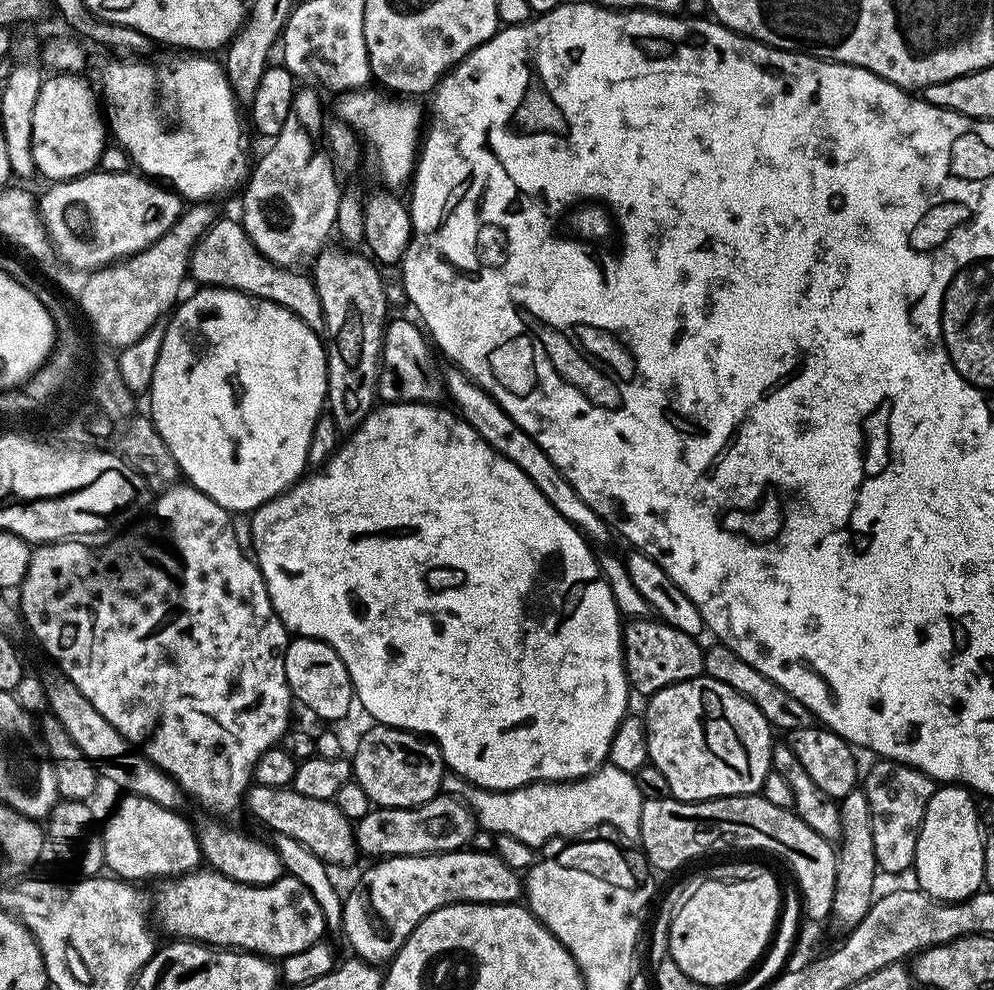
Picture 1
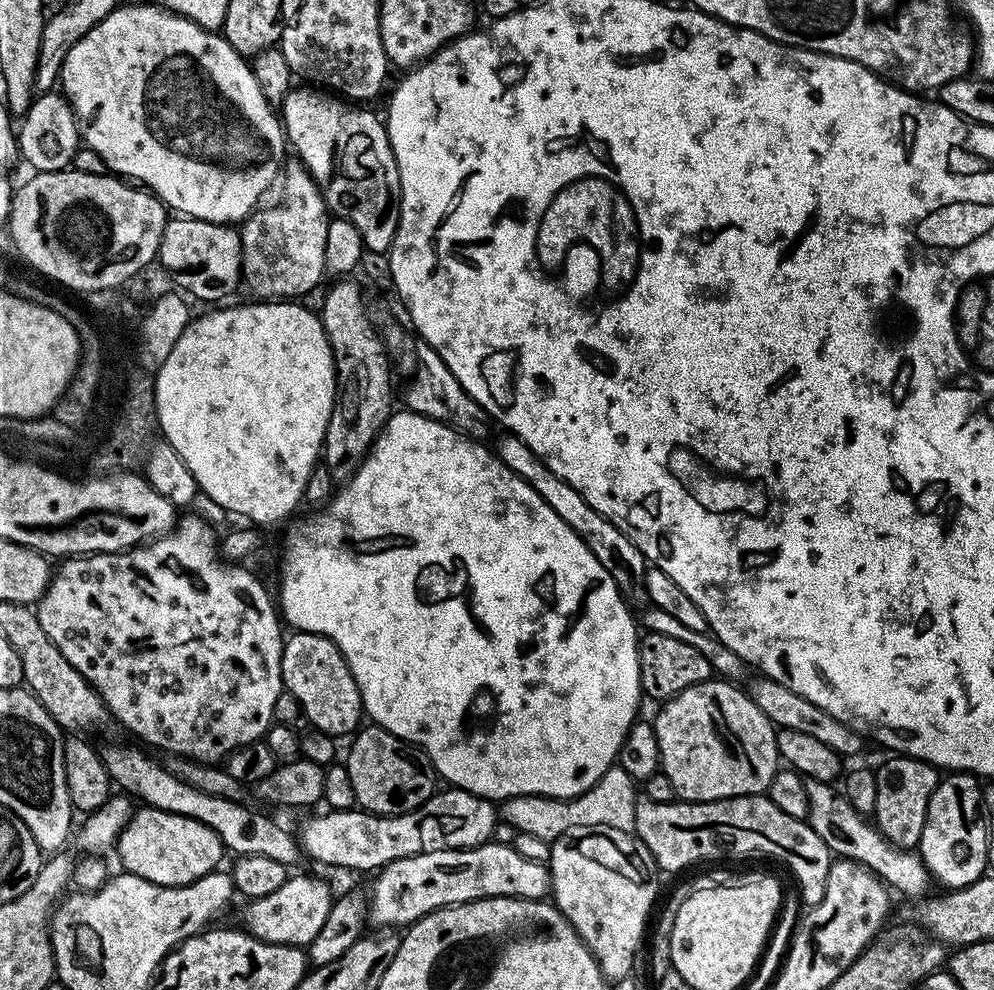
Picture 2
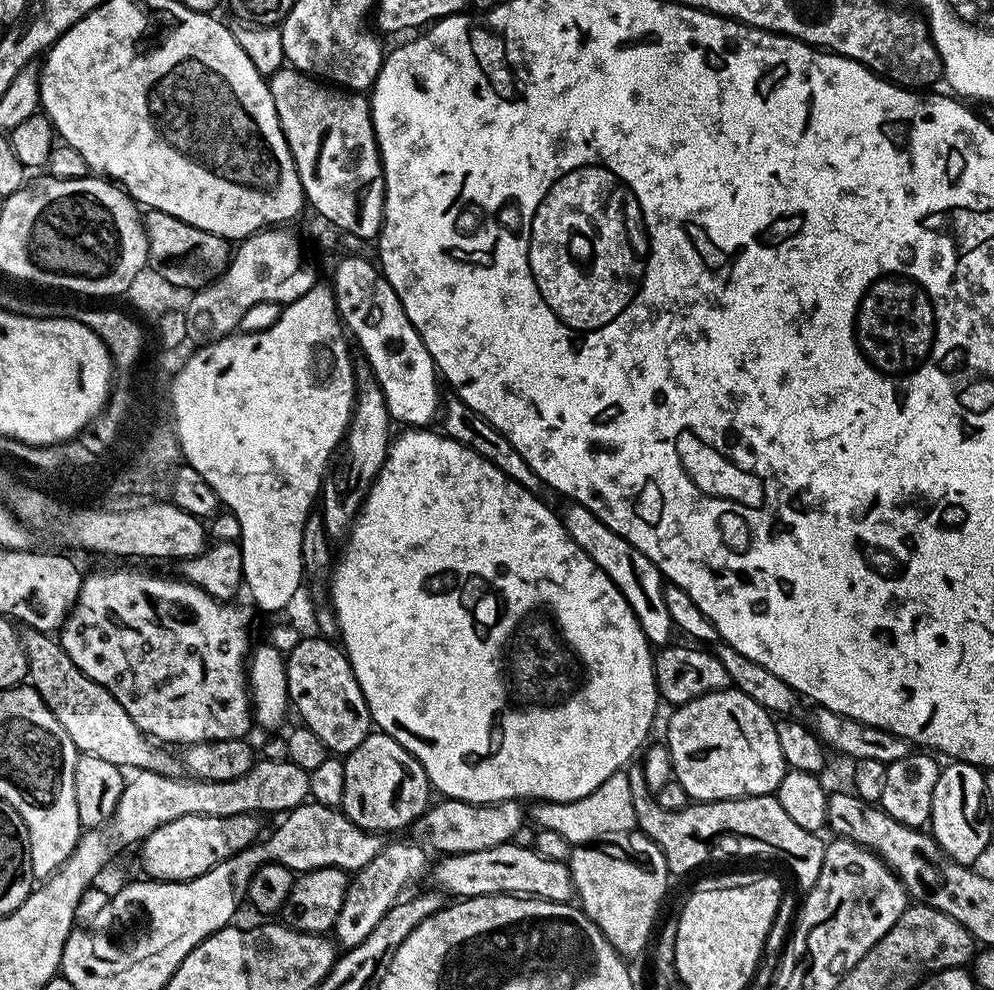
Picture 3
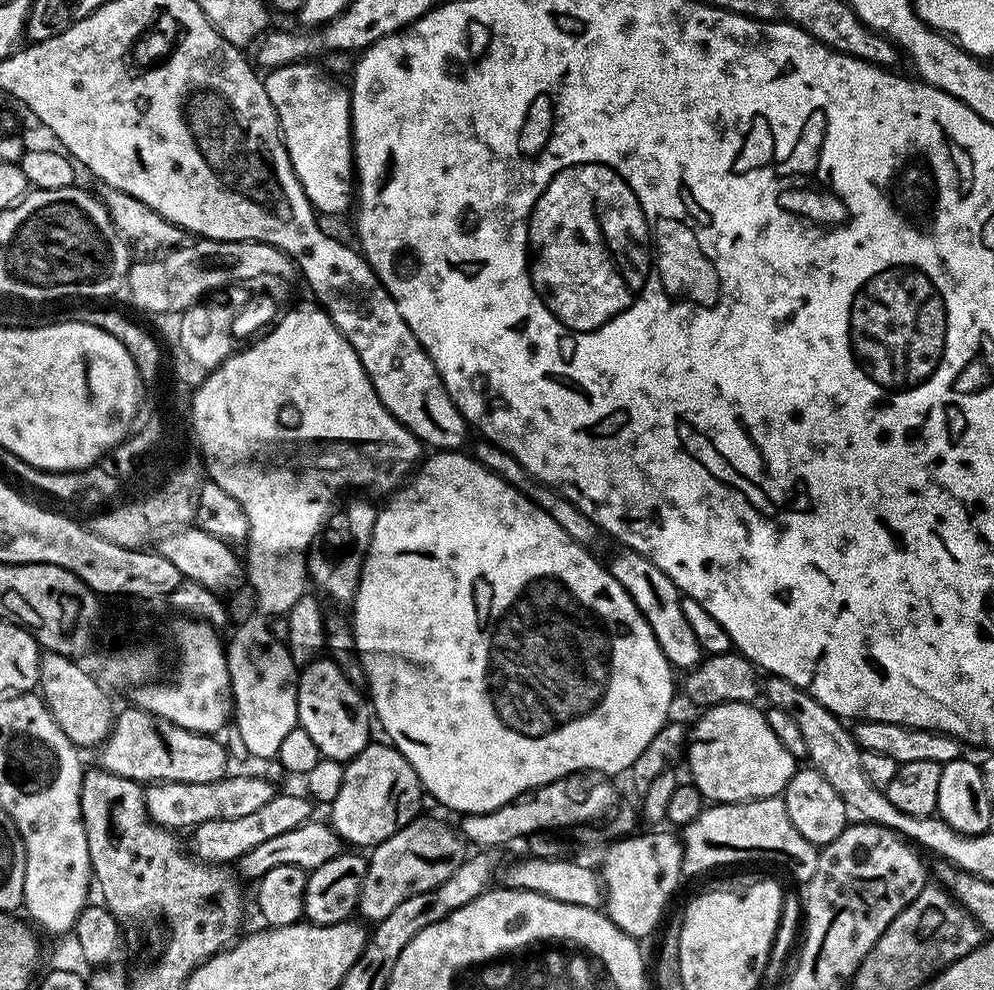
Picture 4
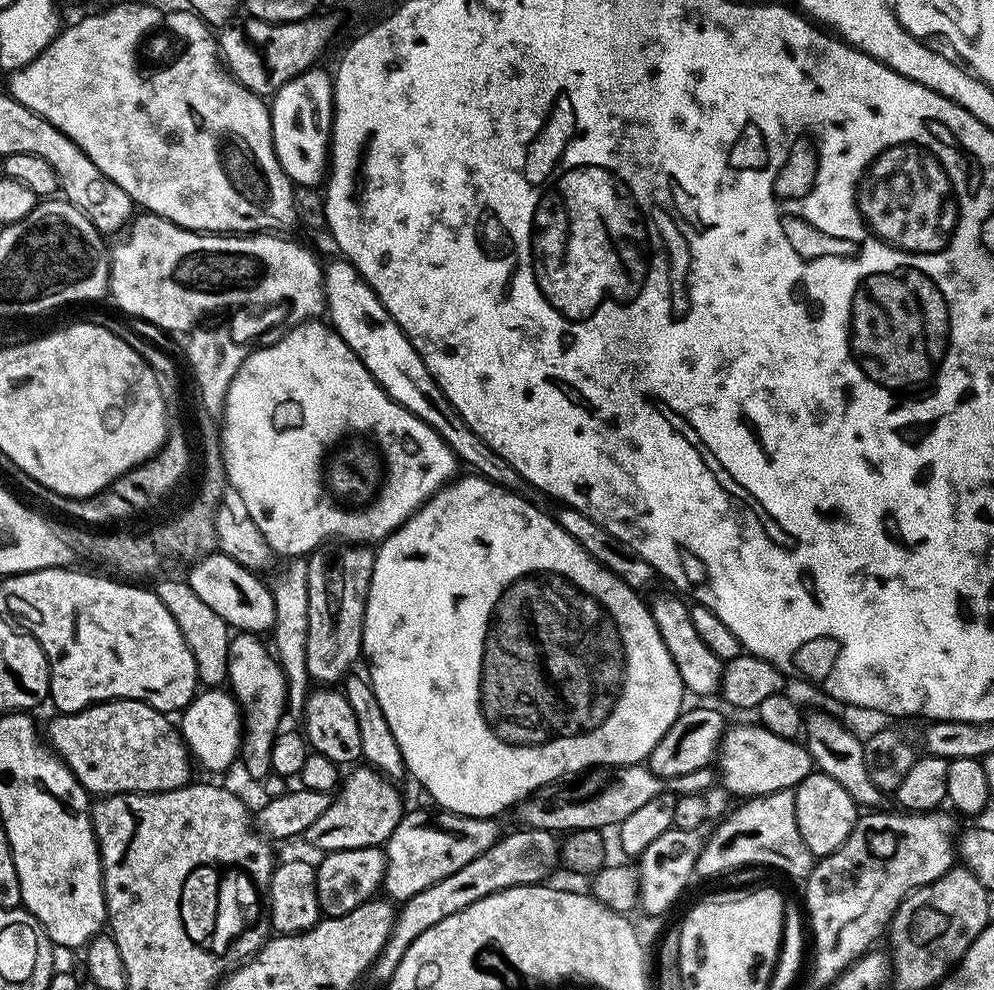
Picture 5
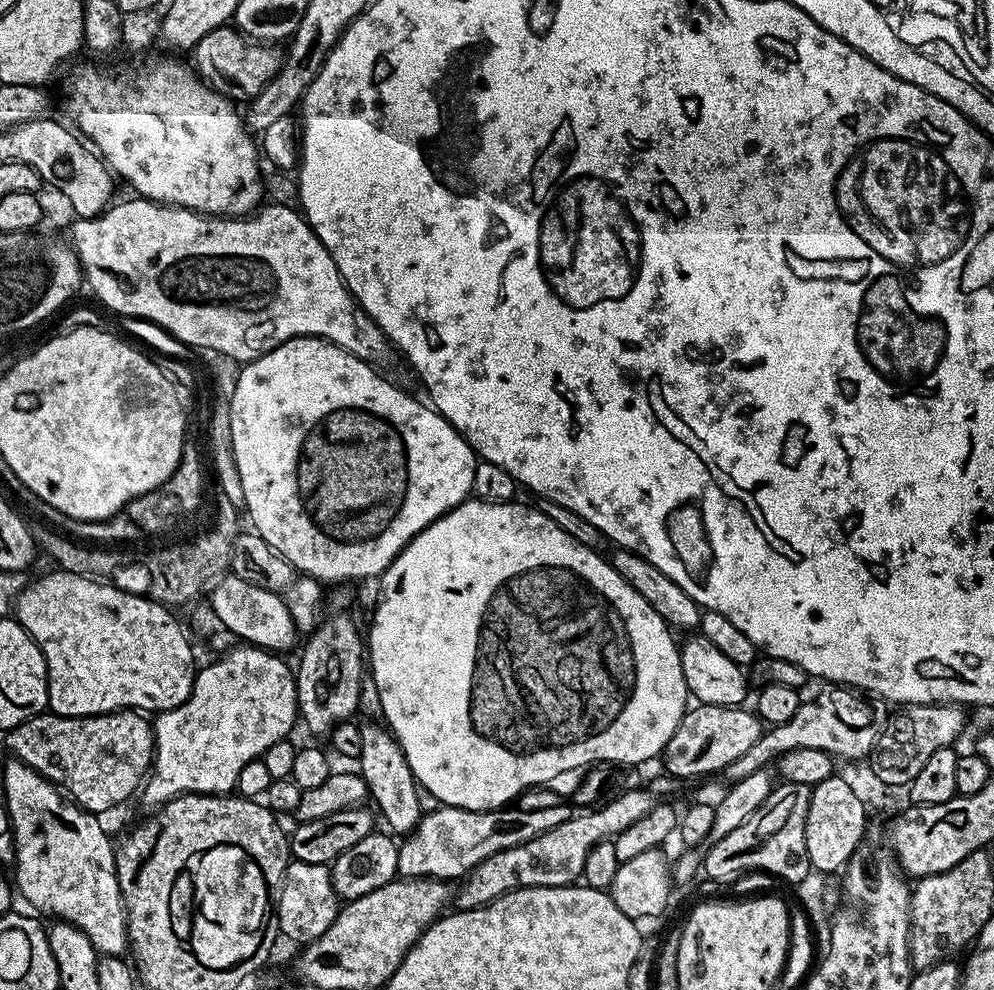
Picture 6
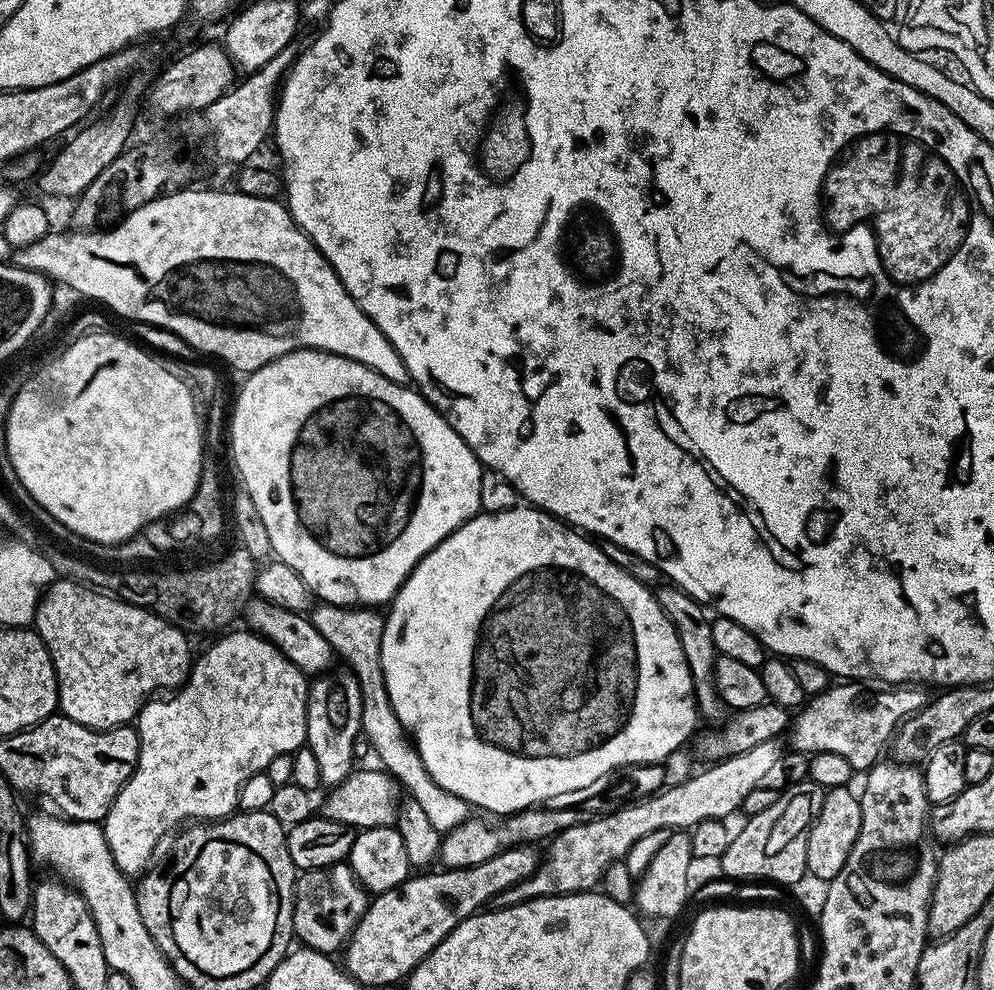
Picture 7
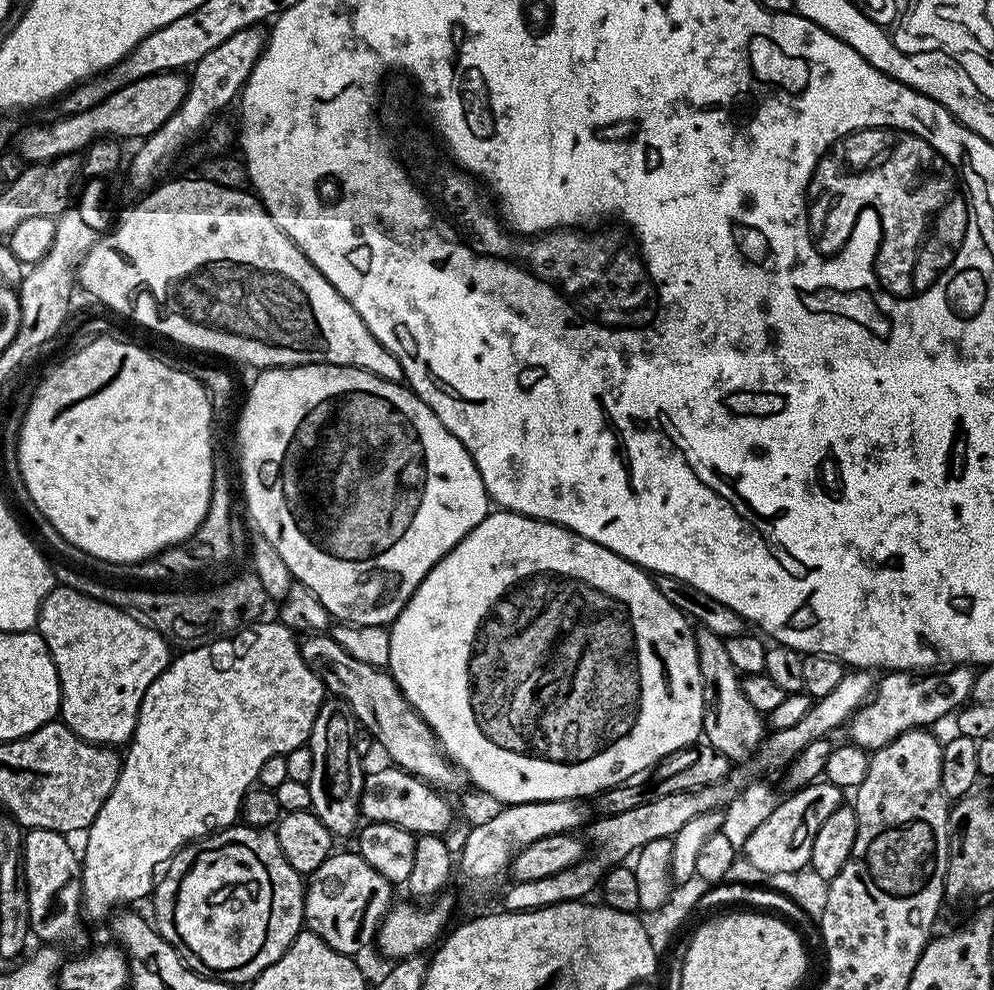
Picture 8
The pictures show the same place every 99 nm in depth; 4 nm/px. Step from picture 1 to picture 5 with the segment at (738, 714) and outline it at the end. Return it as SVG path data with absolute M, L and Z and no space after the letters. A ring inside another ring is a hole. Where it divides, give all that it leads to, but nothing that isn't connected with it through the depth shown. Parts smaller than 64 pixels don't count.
M760 723L736 724L727 729L720 737L718 745L718 780L728 792L740 796L736 798L751 798L753 796L765 796L771 792L787 792L795 789L796 785L802 782L814 771L814 765L807 747L796 740L783 740L778 734L770 734Z

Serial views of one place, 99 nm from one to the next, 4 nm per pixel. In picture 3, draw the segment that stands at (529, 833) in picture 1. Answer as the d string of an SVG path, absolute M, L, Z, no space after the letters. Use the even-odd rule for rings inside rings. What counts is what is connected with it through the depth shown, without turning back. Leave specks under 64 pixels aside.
M621 770L610 774L598 790L586 794L586 798L578 798L570 802L554 804L550 800L533 803L530 808L530 820L540 828L569 840L572 846L588 846L605 838L616 838L627 834L637 827L633 807L633 797L630 794L630 778L628 772Z

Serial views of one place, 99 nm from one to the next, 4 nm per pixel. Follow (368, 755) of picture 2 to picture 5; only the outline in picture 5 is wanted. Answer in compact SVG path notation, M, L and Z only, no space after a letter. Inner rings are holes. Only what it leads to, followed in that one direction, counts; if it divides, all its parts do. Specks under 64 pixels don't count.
M356 766L349 772L352 773L349 776L347 773L343 777L338 791L332 796L332 804L326 810L326 814L322 814L322 818L318 818L318 822L314 822L314 826L307 828L303 835L305 841L309 840L314 847L321 848L321 853L324 854L354 850L355 848L375 848L383 845L394 834L395 828L406 812L404 800L400 797L399 790L396 789L399 787L388 777L383 776L381 772L367 766Z

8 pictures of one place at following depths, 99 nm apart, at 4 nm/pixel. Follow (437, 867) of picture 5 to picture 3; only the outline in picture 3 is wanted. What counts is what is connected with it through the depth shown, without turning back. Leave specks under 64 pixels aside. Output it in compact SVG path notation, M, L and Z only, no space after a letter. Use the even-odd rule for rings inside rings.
M389 841L378 855L349 879L346 897L332 931L333 939L341 949L347 950L365 941L377 928L382 916L399 901L404 888L427 873L427 851L419 843L409 841Z

